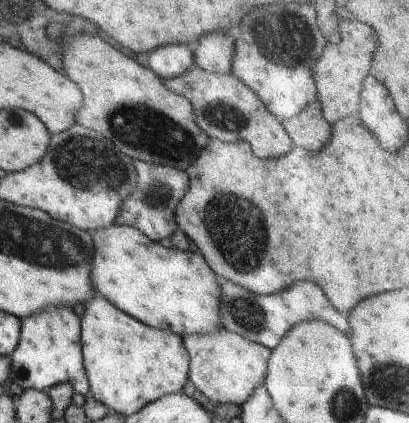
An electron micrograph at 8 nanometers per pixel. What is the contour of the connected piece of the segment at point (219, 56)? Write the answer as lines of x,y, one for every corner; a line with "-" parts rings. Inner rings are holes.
224,31
204,35
198,45
190,47
194,51
195,65
208,72
230,74
234,53
234,37

